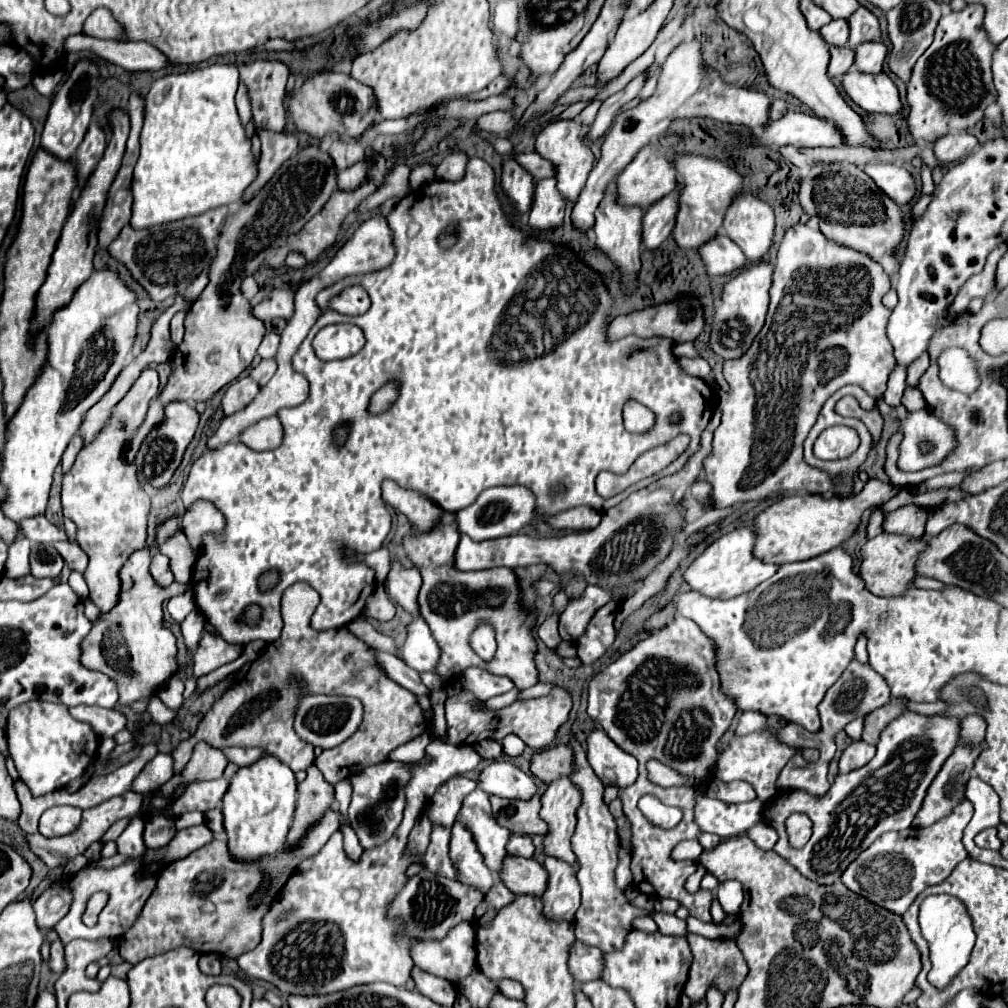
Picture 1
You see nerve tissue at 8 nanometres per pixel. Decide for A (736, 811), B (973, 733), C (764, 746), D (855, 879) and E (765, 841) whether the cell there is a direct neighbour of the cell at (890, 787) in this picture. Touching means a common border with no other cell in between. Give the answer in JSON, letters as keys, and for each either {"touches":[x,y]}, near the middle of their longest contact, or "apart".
{"A":{"touches":[761,811]},"B":{"touches":[959,732]},"C":{"touches":[771,797]},"D":{"touches":[871,844]},"E":{"touches":[775,832]}}

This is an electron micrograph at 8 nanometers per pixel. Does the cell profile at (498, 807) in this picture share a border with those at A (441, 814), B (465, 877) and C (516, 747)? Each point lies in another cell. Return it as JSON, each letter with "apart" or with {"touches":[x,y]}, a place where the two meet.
{"A":"apart","B":"apart","C":"apart"}

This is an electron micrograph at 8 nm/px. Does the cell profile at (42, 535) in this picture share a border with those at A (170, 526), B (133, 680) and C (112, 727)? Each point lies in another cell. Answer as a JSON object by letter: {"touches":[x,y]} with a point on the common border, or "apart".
{"A":"apart","B":"apart","C":"apart"}

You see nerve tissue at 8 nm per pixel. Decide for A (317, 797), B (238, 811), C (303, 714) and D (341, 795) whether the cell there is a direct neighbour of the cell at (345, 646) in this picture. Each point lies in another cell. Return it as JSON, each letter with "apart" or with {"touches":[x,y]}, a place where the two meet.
{"A":{"touches":[323,775]},"B":{"touches":[278,758]},"C":{"touches":[342,695]},"D":{"touches":[341,780]}}

